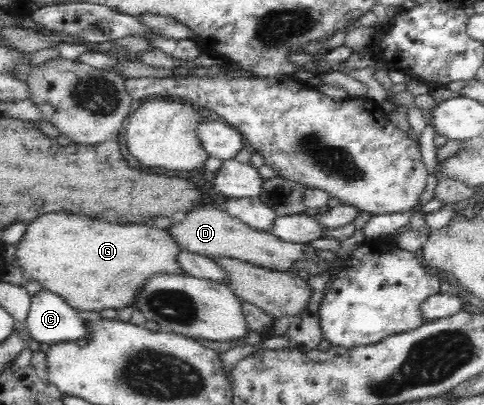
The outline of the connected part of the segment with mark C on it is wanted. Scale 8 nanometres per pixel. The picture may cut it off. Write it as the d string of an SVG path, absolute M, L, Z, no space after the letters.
M44 289L29 297L24 324L30 339L42 346L77 341L88 333L84 319L74 314L74 308L60 295Z

